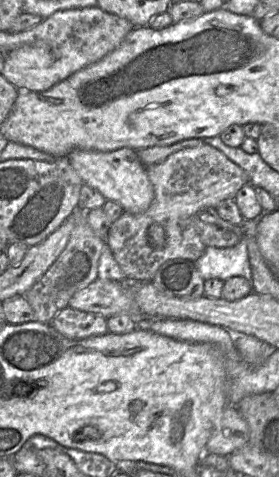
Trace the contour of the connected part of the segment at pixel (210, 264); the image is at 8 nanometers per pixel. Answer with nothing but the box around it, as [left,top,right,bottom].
[193,237,252,283]

